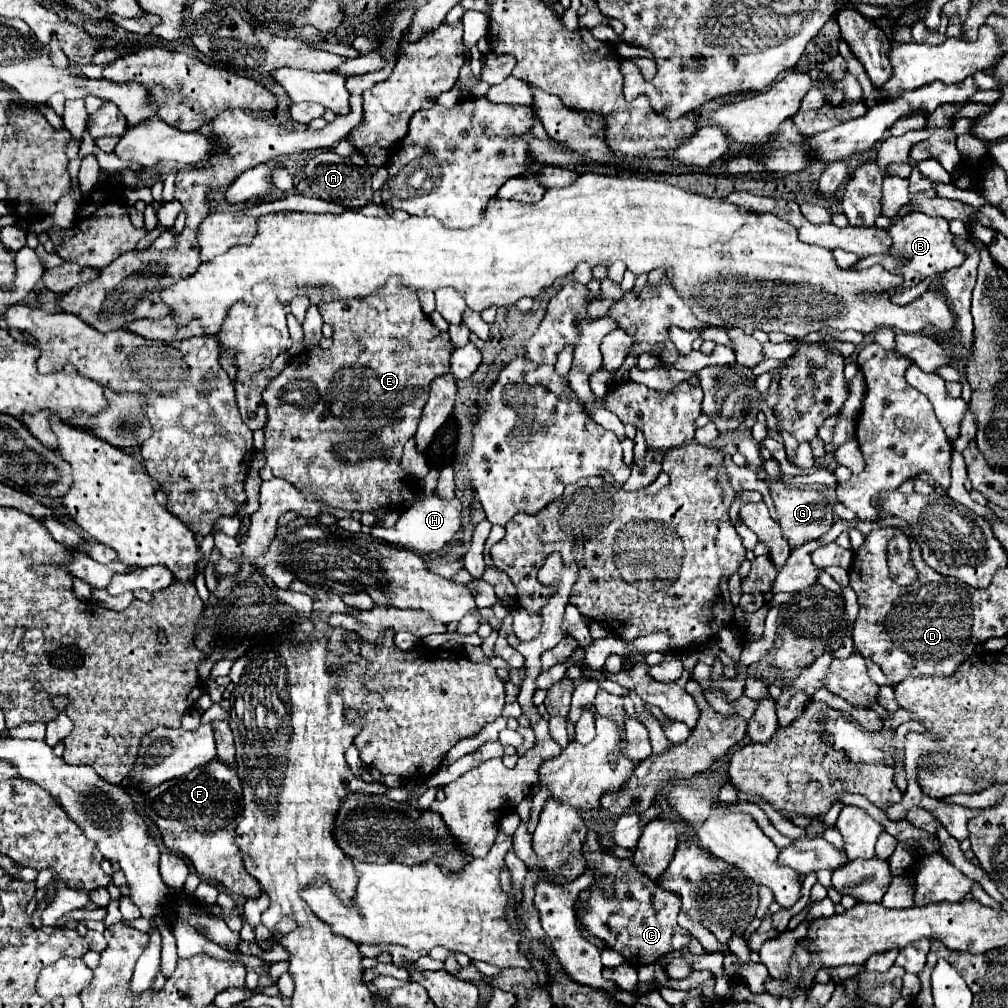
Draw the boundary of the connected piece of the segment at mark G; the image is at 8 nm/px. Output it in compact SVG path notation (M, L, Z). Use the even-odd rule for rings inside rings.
M772 482L770 484L770 494L774 500L774 506L780 516L780 526L784 532L784 538L792 548L798 548L810 540L820 538L830 530L834 524L834 504L824 496L820 490L812 488L788 488L782 482Z

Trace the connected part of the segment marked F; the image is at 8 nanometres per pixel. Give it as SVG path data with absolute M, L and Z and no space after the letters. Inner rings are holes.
M220 758L206 766L194 768L190 774L162 782L148 790L148 816L156 822L164 844L174 852L186 856L196 872L208 880L216 880L230 892L246 898L258 898L260 886L246 874L242 852L236 846L236 824L240 820L244 802L242 786L236 768L224 764Z

